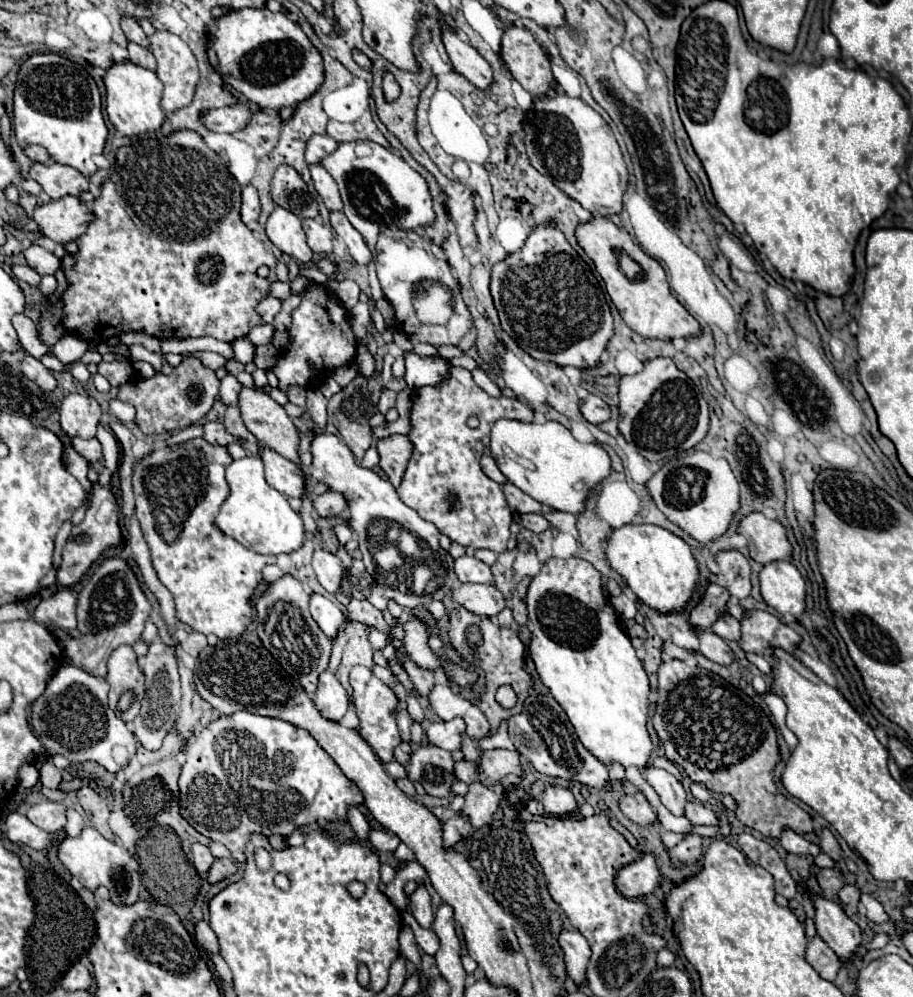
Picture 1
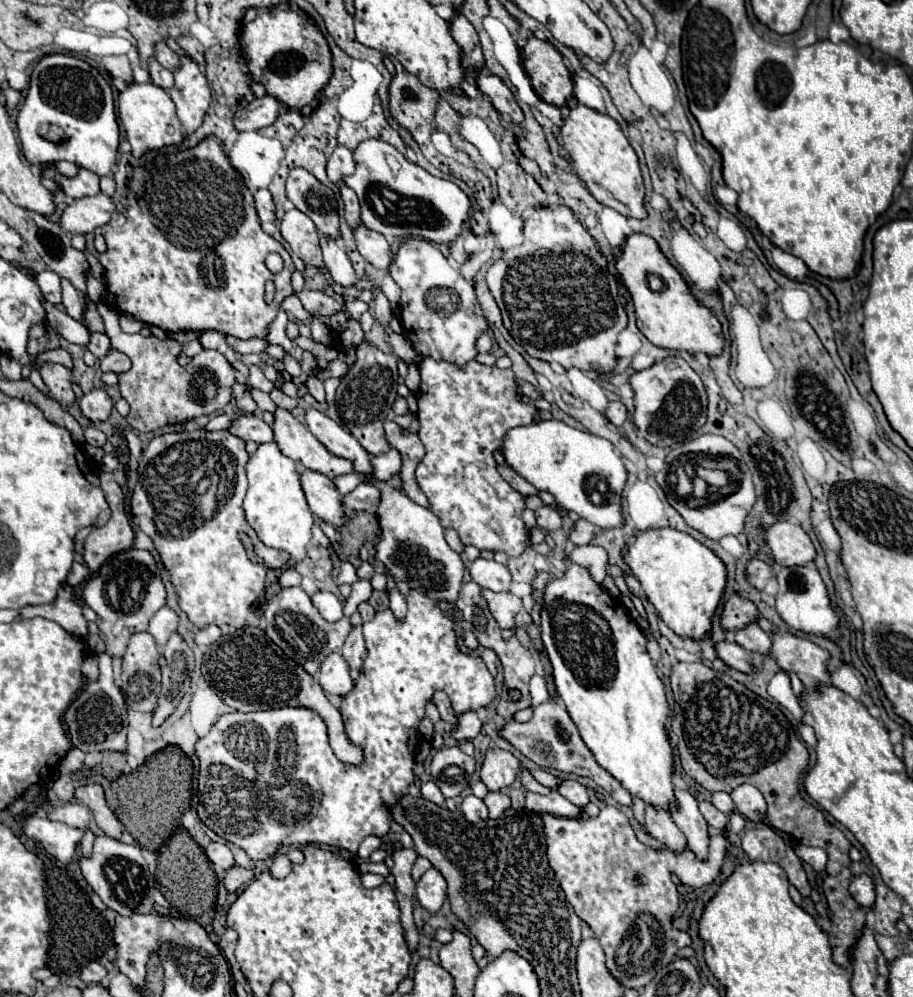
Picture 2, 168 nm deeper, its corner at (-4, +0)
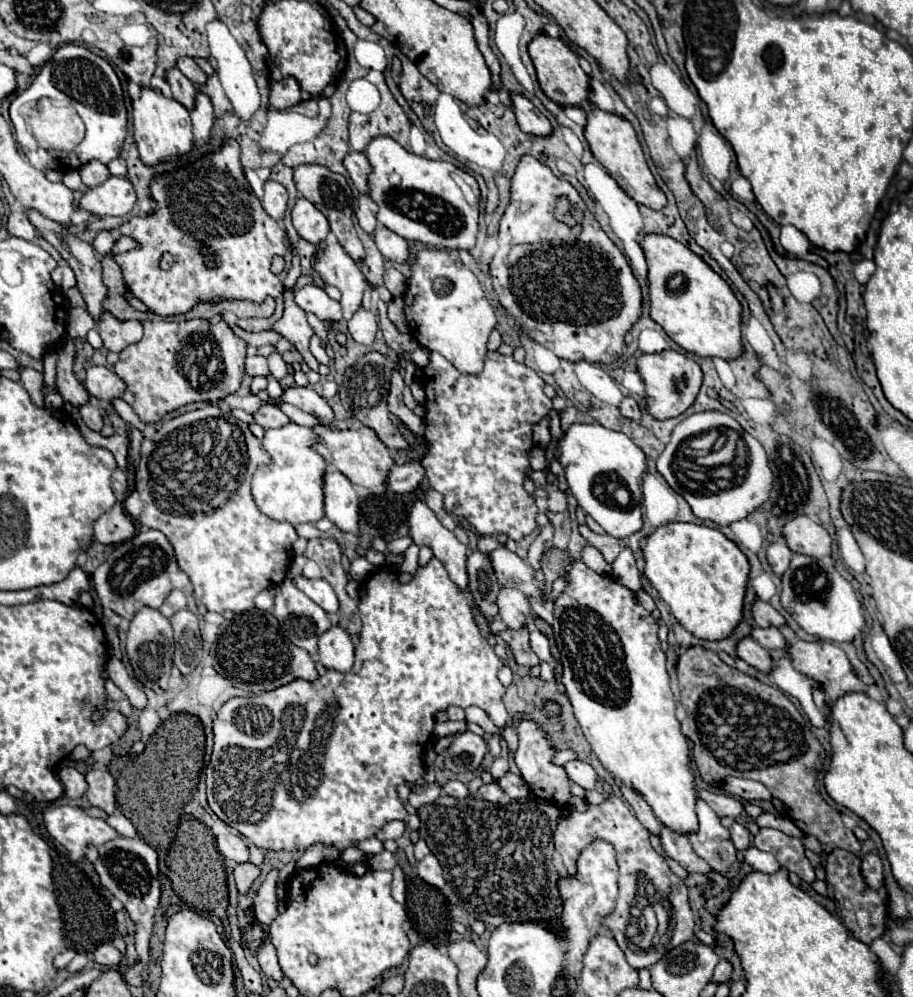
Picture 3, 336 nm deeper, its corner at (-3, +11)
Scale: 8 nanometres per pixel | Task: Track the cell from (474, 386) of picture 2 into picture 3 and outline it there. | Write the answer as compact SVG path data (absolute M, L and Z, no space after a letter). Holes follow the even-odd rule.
M432 352L430 364L424 368L426 390L426 440L428 454L422 458L430 486L444 496L444 508L454 516L464 516L482 536L508 534L520 542L536 528L538 506L524 490L522 482L530 468L528 452L534 446L532 426L538 424L552 408L552 400L544 394L546 382L526 364L518 364L512 356L488 352L486 366L480 374L460 374L442 354Z

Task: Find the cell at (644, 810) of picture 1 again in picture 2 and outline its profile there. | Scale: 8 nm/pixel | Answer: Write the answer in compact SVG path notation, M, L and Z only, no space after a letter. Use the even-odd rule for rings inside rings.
M647 805L645 807L645 829L661 845L667 845L673 851L683 851L687 845L687 839L683 837L681 829L673 823L669 811L665 809L655 809L653 805Z

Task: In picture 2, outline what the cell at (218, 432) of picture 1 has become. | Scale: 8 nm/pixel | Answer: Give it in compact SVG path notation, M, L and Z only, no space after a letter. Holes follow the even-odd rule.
M247 415L237 417L227 431L243 441L255 441L257 445L273 441L271 427L263 419L257 419L257 417L247 417Z

